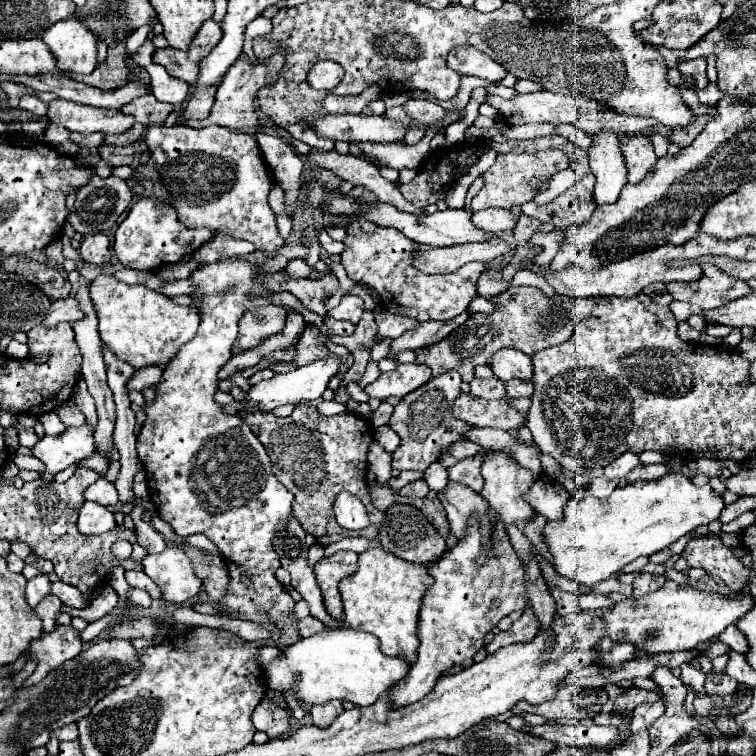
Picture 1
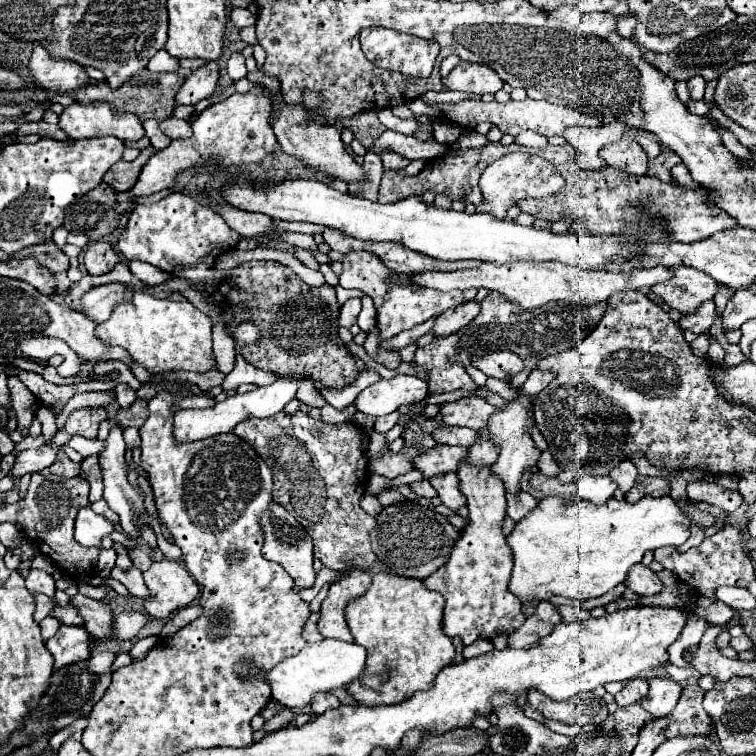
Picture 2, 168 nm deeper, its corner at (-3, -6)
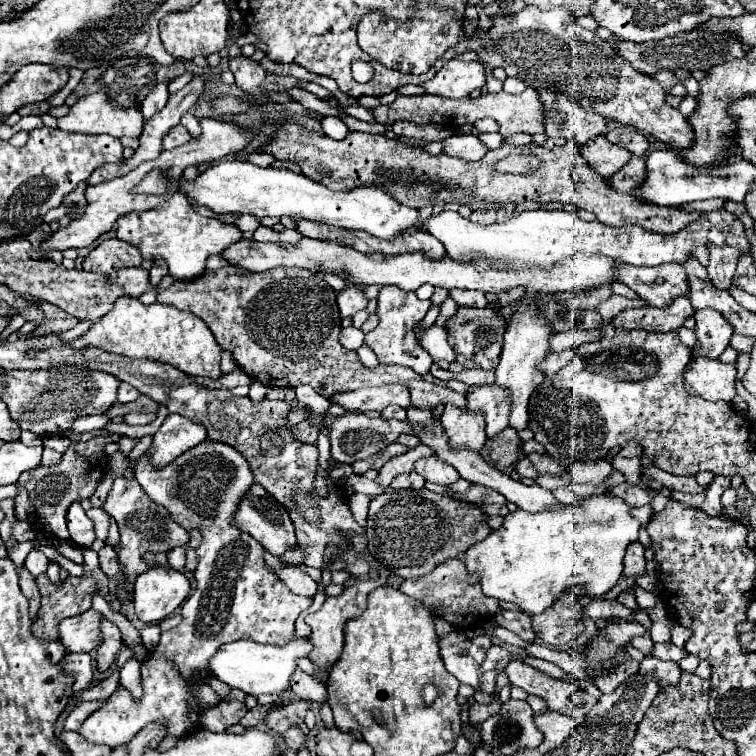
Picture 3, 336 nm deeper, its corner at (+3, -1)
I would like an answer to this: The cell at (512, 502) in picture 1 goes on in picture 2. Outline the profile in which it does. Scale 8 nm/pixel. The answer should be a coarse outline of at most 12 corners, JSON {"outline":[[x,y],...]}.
{"outline":[[522,395],[488,421],[500,449],[490,467],[518,495],[540,449],[530,439],[532,397]]}

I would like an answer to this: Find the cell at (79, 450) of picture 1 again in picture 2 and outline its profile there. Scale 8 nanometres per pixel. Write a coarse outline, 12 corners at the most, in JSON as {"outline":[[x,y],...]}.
{"outline":[[50,445],[20,451],[12,477],[42,471],[54,465],[56,451]]}

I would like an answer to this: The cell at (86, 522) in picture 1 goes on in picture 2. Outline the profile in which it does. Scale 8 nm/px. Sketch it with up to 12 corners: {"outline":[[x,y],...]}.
{"outline":[[90,507],[78,511],[74,537],[84,547],[100,545],[114,525]]}

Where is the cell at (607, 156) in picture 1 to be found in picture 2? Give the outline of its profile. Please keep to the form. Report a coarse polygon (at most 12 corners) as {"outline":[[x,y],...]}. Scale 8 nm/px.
{"outline":[[624,123],[602,127],[570,127],[572,143],[581,169],[604,167],[600,149],[618,141]]}

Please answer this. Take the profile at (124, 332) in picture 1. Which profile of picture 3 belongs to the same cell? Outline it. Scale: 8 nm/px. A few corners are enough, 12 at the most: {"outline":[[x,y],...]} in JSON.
{"outline":[[138,298],[74,340],[222,376],[222,348],[198,316]]}

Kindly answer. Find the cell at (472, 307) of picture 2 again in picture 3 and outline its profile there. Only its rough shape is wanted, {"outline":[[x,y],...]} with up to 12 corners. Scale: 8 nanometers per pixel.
{"outline":[[452,290],[458,306],[488,306],[478,290]]}

